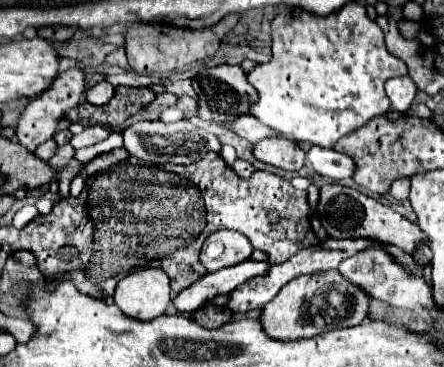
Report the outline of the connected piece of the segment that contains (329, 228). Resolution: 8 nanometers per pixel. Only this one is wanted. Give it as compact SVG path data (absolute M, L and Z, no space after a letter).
M323 185L321 187L321 225L325 227L327 235L333 239L357 239L357 237L371 237L385 245L395 245L403 249L407 255L413 255L419 245L427 243L425 233L417 227L415 221L409 221L401 213L393 211L391 207L343 185Z

